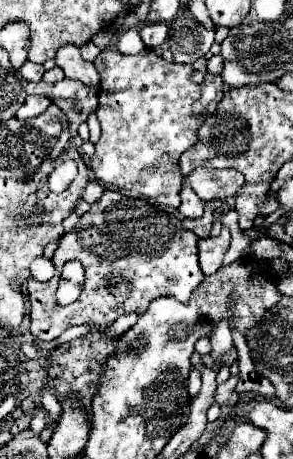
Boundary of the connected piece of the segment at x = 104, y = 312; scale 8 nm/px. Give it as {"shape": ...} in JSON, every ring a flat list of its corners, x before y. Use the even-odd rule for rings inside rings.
{"shape":[[104,191,104,195,92,203,90,211,80,217,76,227,62,235,52,257,56,275,46,283,26,283,32,317,30,333,42,341,52,341,72,325,88,323,108,327,122,313,142,313,156,297,174,297,180,303,188,303,204,279,198,267,196,243,196,233,182,229,182,221,176,215,144,199,130,199,120,191],[72,259,82,261,86,283,72,307,60,307,54,301,54,291,62,265]]}

